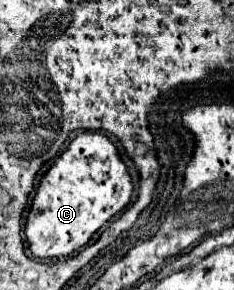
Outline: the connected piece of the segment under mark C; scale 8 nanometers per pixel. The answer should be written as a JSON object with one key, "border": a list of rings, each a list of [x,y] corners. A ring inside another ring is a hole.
{"border":[[[97,131],[79,133],[69,143],[69,147],[53,161],[47,173],[41,177],[35,199],[29,207],[29,213],[25,219],[25,237],[33,257],[51,259],[51,257],[69,257],[77,253],[81,247],[89,243],[95,231],[99,231],[117,211],[123,211],[129,205],[131,193],[133,193],[131,175],[125,163],[121,161],[115,145]]]}

